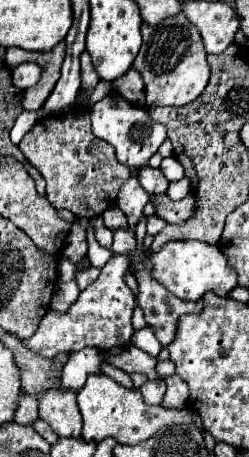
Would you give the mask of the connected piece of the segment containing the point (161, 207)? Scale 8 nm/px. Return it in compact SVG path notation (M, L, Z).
M151 195L151 201L157 205L157 215L167 223L183 223L195 213L195 199L191 195L181 201L173 201L167 195Z

